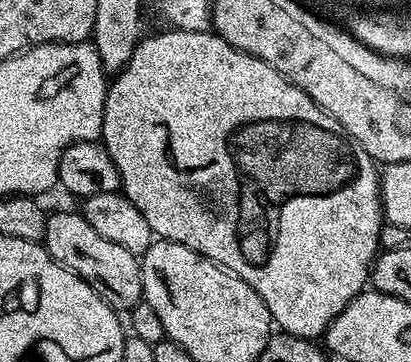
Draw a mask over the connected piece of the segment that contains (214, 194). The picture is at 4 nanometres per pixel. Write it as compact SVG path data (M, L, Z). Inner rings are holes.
M213 30L165 31L139 40L132 58L109 81L106 89L100 143L108 150L112 162L116 162L122 195L129 198L132 206L140 210L140 214L144 214L155 237L188 246L188 250L196 250L196 254L208 258L228 272L236 273L240 279L248 282L248 286L252 286L252 290L260 294L264 306L268 306L271 321L281 331L307 338L321 337L330 327L330 323L338 317L340 310L344 310L344 306L348 306L352 298L359 296L371 279L371 268L380 252L379 240L384 225L379 165L366 153L364 146L357 144L346 133L344 126L340 126L336 118L332 118L315 100L308 98L304 90L300 90L275 68L268 66L268 62L236 50Z

